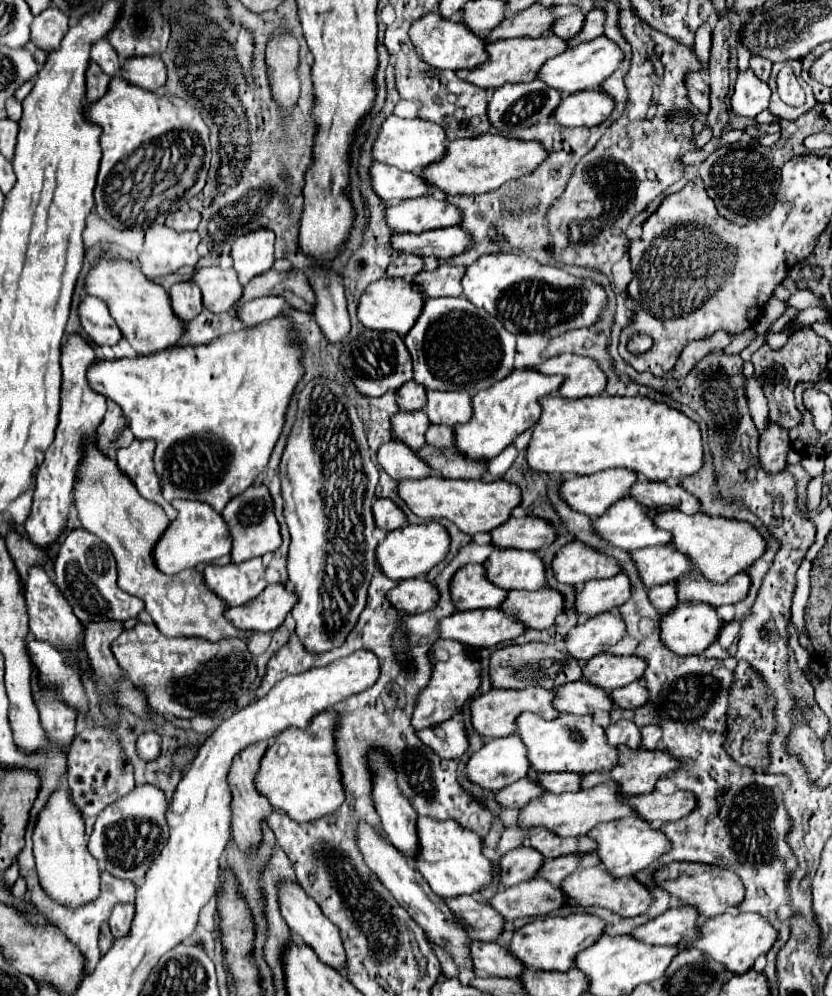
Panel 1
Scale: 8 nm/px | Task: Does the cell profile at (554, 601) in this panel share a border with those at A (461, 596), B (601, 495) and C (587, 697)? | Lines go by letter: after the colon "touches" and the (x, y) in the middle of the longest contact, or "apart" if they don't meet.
A: touches (503, 599)
B: apart
C: apart

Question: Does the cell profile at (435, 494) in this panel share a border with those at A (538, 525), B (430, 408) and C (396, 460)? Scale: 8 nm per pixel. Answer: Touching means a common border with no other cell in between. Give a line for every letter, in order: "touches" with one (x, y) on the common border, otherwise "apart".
A: touches (499, 525)
B: apart
C: touches (417, 477)

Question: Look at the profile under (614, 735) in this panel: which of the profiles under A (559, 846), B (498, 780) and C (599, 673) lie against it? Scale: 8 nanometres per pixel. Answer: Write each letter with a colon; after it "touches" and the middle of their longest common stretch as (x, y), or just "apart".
A: apart
B: apart
C: apart

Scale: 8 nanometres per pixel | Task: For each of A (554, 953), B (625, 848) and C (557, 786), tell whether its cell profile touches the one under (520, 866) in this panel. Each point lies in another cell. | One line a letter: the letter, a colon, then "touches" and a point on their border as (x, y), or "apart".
A: apart
B: apart
C: apart

